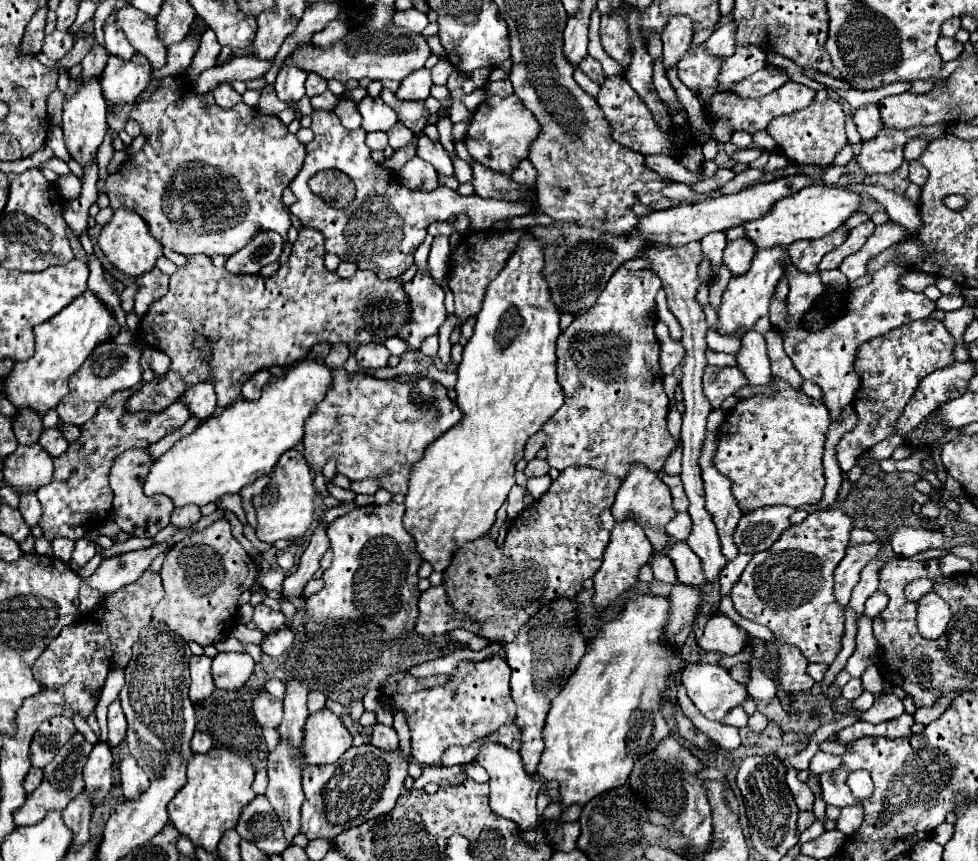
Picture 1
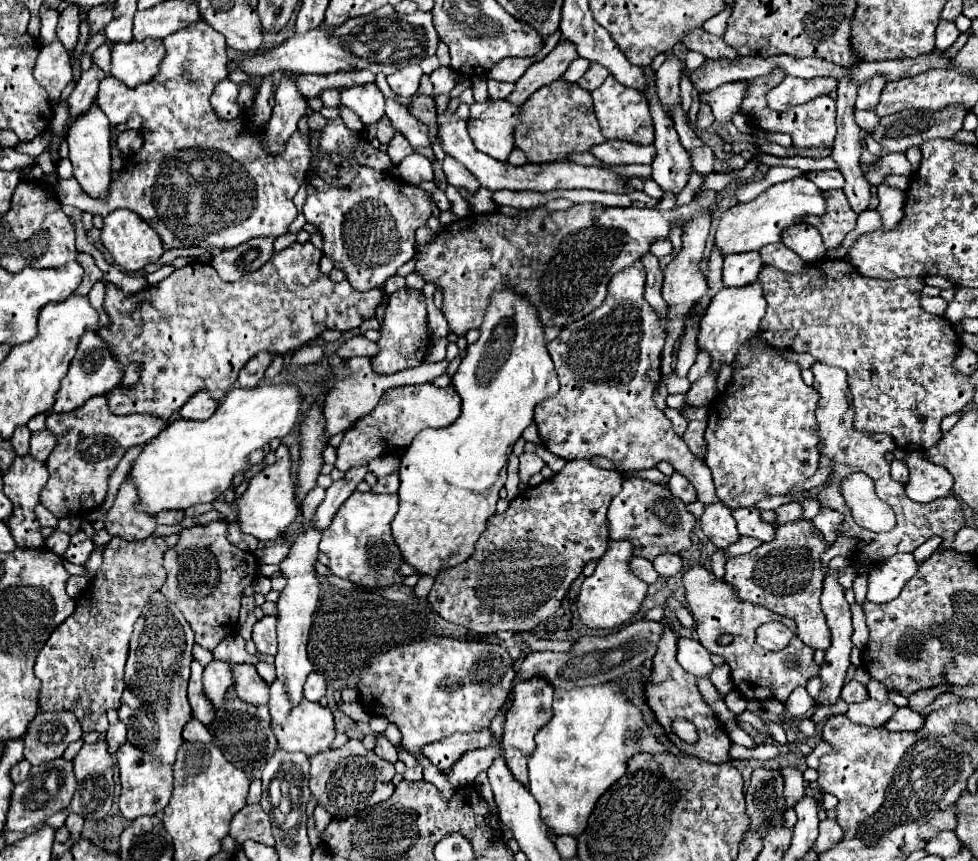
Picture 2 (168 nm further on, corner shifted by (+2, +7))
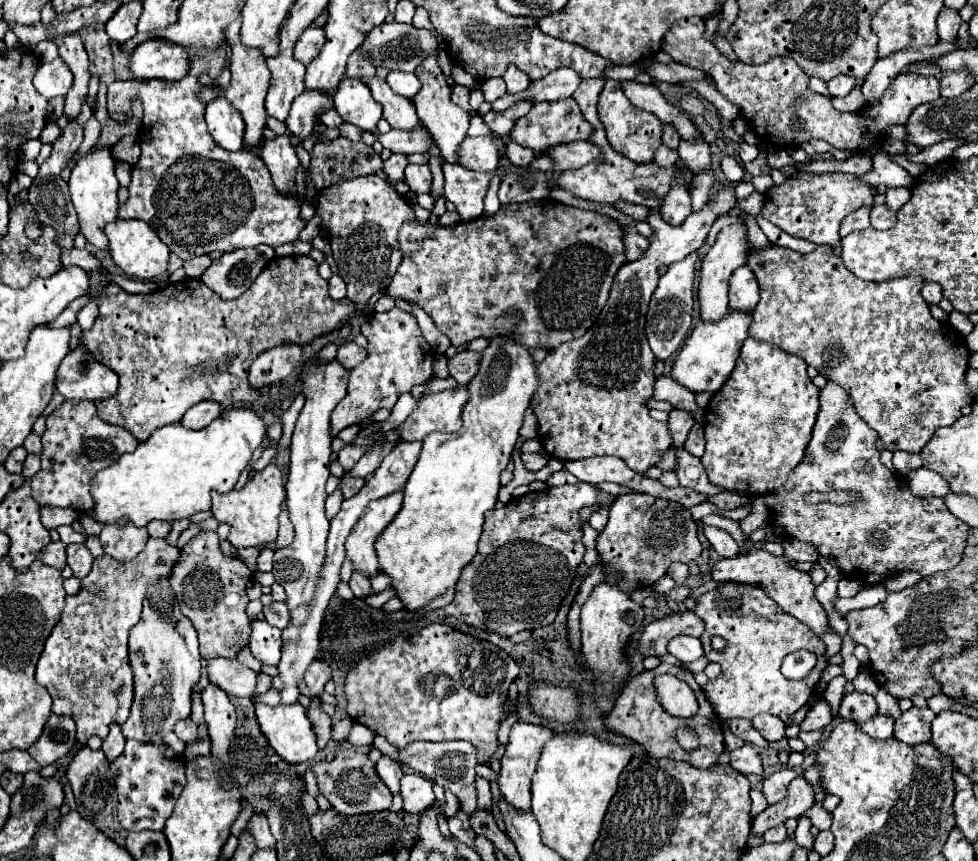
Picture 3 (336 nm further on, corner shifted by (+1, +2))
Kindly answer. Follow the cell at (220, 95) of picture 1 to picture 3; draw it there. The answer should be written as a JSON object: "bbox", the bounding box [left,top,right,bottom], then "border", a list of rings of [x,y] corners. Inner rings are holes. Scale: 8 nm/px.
{"bbox":[205,95,245,151],"border":[[[219,95],[205,109],[205,121],[213,139],[227,151],[239,151],[243,147],[245,121],[241,113],[227,101],[227,97]]]}

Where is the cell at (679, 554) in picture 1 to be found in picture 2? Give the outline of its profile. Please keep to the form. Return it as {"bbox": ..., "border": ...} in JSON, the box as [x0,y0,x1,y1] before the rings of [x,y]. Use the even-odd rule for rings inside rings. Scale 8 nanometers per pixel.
{"bbox":[684,562,820,702],"border":[[[694,562],[690,564],[688,572],[684,574],[684,588],[686,588],[686,600],[688,600],[690,614],[696,620],[698,642],[708,652],[724,658],[724,662],[730,666],[730,678],[734,682],[736,692],[740,692],[746,700],[762,702],[762,700],[774,698],[774,700],[786,702],[794,688],[806,686],[806,682],[820,672],[820,666],[814,662],[814,650],[810,646],[806,646],[798,636],[794,636],[790,640],[790,644],[780,652],[770,652],[770,650],[764,650],[762,646],[756,644],[754,632],[760,624],[770,622],[770,620],[780,620],[790,630],[796,630],[796,624],[790,618],[778,616],[776,612],[770,612],[768,608],[762,608],[758,604],[746,604],[744,600],[738,600],[734,586],[726,584],[724,580],[716,580],[716,576],[712,572],[708,572],[704,566],[694,564]],[[720,634],[732,634],[734,644],[718,646],[716,638]],[[788,656],[800,658],[800,666],[788,668],[784,664],[784,658],[788,658]]]}

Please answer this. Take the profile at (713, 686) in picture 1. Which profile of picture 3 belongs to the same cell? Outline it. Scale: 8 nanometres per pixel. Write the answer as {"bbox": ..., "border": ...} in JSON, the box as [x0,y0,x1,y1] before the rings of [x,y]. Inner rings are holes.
{"bbox":[667,637,703,661],"border":[[[675,637],[675,639],[671,639],[667,651],[671,655],[675,655],[679,661],[693,661],[703,655],[701,641],[695,637]]]}

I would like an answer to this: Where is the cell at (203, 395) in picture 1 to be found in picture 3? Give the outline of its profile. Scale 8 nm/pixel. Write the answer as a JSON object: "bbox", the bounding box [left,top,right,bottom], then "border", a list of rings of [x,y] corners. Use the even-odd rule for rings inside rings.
{"bbox":[181,401,221,429],"border":[[[201,401],[199,405],[193,405],[181,419],[181,425],[187,429],[203,429],[213,419],[221,415],[221,405],[215,401]]]}

